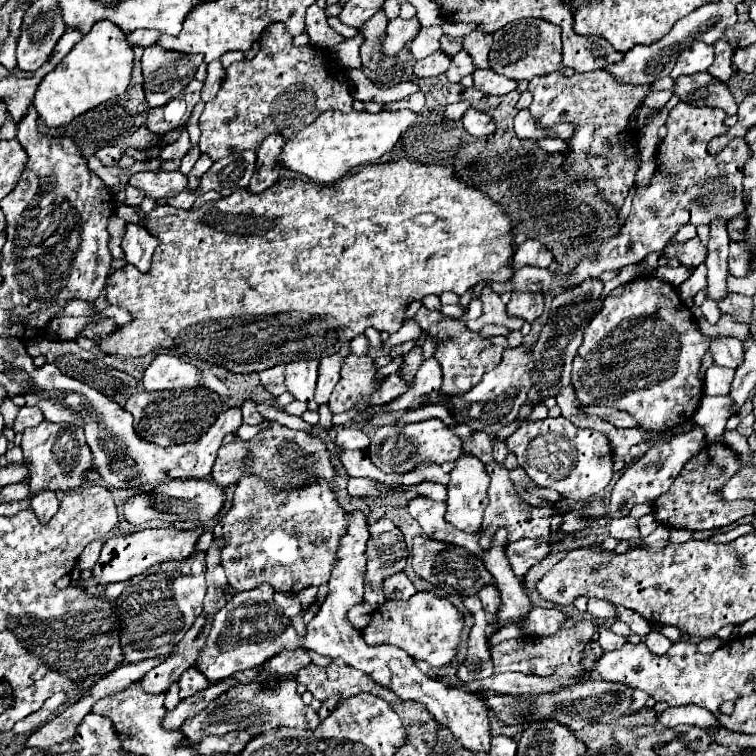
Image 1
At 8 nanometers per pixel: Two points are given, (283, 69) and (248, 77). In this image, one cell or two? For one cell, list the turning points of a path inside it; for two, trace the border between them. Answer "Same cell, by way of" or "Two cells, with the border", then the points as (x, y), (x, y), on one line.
Same cell, by way of (267, 75), (248, 78)

